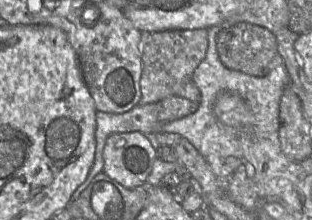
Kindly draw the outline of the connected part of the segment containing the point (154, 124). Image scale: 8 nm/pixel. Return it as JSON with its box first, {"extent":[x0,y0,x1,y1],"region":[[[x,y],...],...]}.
{"extent":[71,103,162,201],"region":[[[159,103],[137,104],[131,110],[115,114],[97,111],[96,113],[96,150],[93,165],[85,181],[74,191],[71,201],[75,201],[88,187],[93,178],[103,172],[103,150],[107,138],[115,133],[141,132],[147,136],[158,134],[162,125],[158,119],[158,111],[152,109]]]}

